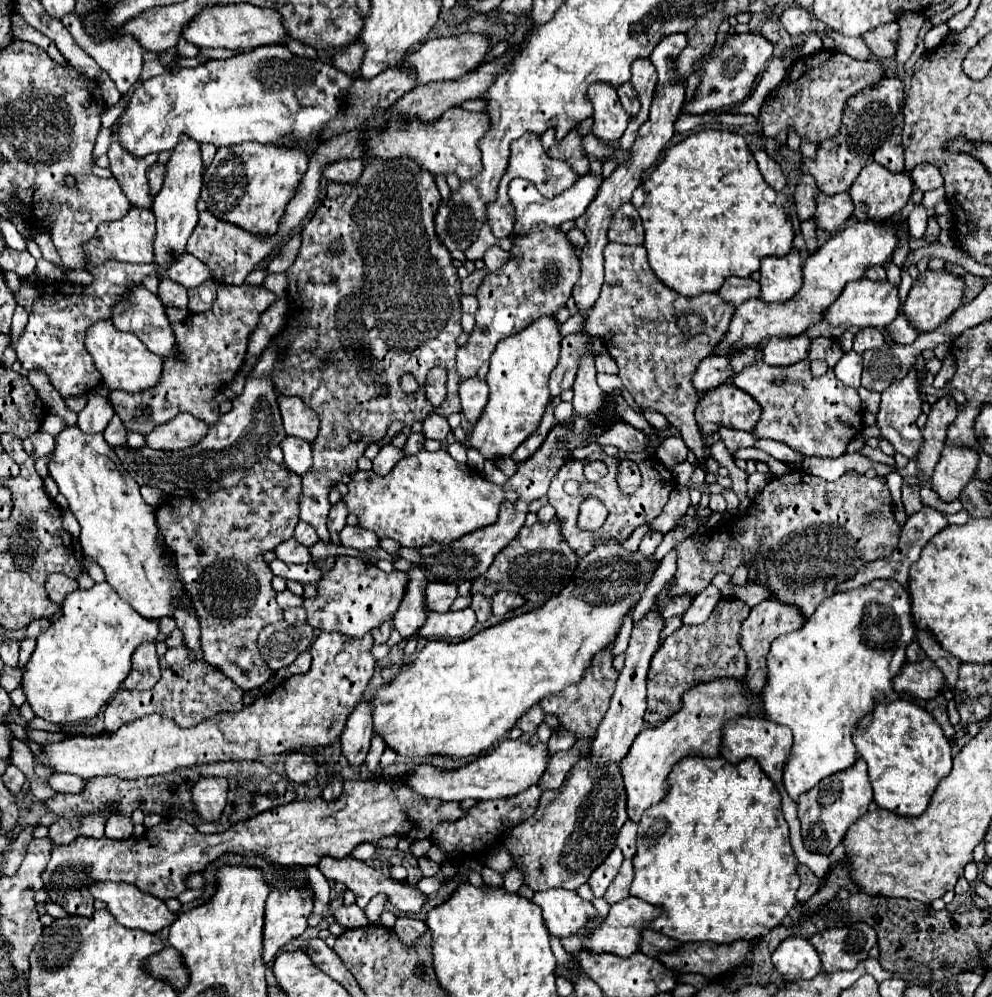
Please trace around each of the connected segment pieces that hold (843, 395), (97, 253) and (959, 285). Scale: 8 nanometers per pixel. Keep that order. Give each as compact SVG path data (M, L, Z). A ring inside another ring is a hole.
M815 338L811 340L809 358L793 366L769 366L763 360L747 366L735 380L741 390L751 394L763 408L761 422L757 422L755 432L759 438L781 440L803 456L841 456L847 450L847 444L861 432L863 414L861 400L855 390L849 390L833 374L835 364L843 356L841 344L837 338ZM813 358L823 358L829 364L829 370L821 378L813 378L809 372L809 362Z
M131 208L129 216L105 222L97 228L95 236L83 244L83 252L87 258L87 268L103 266L107 260L119 260L119 262L131 262L131 264L147 264L153 262L153 240L155 240L155 218L151 210L137 210Z
M947 268L927 270L919 274L919 278L913 282L913 288L903 304L903 312L921 332L929 332L935 330L939 324L943 324L961 306L963 294L965 294L965 280L959 274L953 274Z

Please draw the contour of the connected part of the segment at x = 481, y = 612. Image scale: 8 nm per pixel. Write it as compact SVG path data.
M471 594L471 608L477 614L479 622L485 622L491 616L491 600L481 594Z

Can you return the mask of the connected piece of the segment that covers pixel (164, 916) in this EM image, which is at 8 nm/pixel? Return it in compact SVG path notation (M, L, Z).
M95 882L89 886L95 900L109 906L115 920L127 928L141 928L157 934L177 918L159 898L141 892L135 884Z

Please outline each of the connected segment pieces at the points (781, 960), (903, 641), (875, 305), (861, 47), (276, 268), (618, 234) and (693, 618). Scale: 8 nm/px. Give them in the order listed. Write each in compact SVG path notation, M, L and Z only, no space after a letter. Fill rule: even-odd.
M789 936L773 952L773 964L781 976L789 980L813 978L821 972L821 960L817 950L807 938Z
M877 578L855 590L837 592L825 598L811 618L793 634L783 634L771 644L767 658L769 684L763 698L763 710L771 722L793 730L793 750L785 764L785 790L797 800L799 794L815 786L821 778L849 768L857 760L857 748L851 740L853 726L881 702L897 698L891 680L905 666L905 650L915 640L909 592L897 580Z
M861 278L855 282L849 282L841 296L825 310L823 320L831 326L857 326L857 328L883 328L899 314L899 298L897 288L889 282L873 282L869 278Z
M825 28L825 32L835 40L835 48L839 52L845 52L851 58L857 58L857 60L865 60L865 58L871 56L871 52L869 52L869 48L867 48L867 44L863 42L861 36L859 38L847 38L847 36L837 34L835 30L829 30L829 28Z
M293 234L293 236L283 244L281 252L279 252L277 256L273 256L273 258L271 258L271 262L267 264L267 272L269 272L269 274L285 272L285 270L293 264L293 260L295 260L295 256L297 256L299 246L301 246L301 234Z
M623 204L611 218L609 226L609 240L619 242L619 244L643 244L645 234L643 234L643 224L641 216L631 204Z
M715 586L705 588L701 594L695 596L693 604L683 614L683 622L685 624L701 624L701 622L705 622L705 618L709 618L709 614L713 612L713 606L719 602L719 598L721 598L721 592Z

